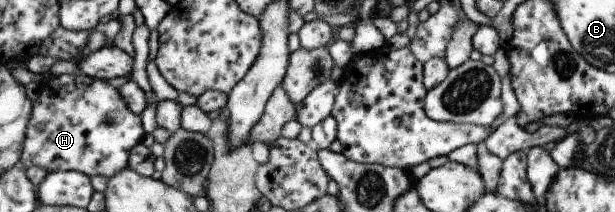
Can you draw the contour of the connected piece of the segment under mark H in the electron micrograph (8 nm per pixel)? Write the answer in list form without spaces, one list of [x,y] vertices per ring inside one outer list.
[[[64,74],[40,84],[37,100],[27,125],[21,163],[49,172],[76,170],[88,177],[112,177],[122,172],[130,160],[131,149],[145,133],[140,116],[133,114],[122,94],[106,80],[84,74]]]

